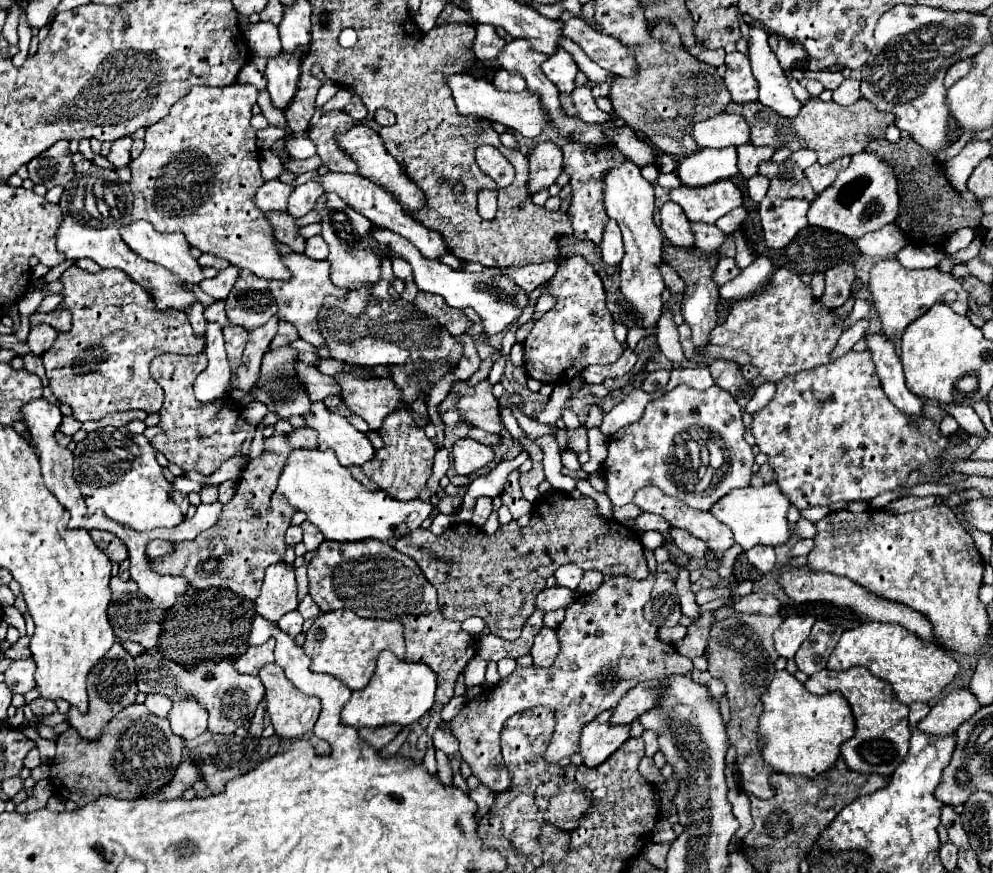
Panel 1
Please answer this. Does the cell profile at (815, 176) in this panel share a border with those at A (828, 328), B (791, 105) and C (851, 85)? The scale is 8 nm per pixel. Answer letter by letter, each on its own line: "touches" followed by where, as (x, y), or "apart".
A: apart
B: apart
C: apart

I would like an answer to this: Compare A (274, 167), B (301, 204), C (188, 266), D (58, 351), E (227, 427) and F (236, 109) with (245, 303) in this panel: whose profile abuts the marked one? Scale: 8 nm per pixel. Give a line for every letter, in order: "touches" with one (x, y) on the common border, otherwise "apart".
A: apart
B: apart
C: apart
D: apart
E: apart
F: touches (255, 274)

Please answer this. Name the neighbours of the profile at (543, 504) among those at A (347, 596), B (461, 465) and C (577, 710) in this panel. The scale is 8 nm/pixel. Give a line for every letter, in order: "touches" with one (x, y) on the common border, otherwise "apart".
A: touches (427, 581)
B: apart
C: touches (627, 577)

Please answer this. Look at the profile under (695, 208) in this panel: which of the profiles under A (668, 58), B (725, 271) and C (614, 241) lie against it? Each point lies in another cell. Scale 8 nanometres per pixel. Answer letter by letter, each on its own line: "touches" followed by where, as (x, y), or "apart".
A: apart
B: apart
C: apart

